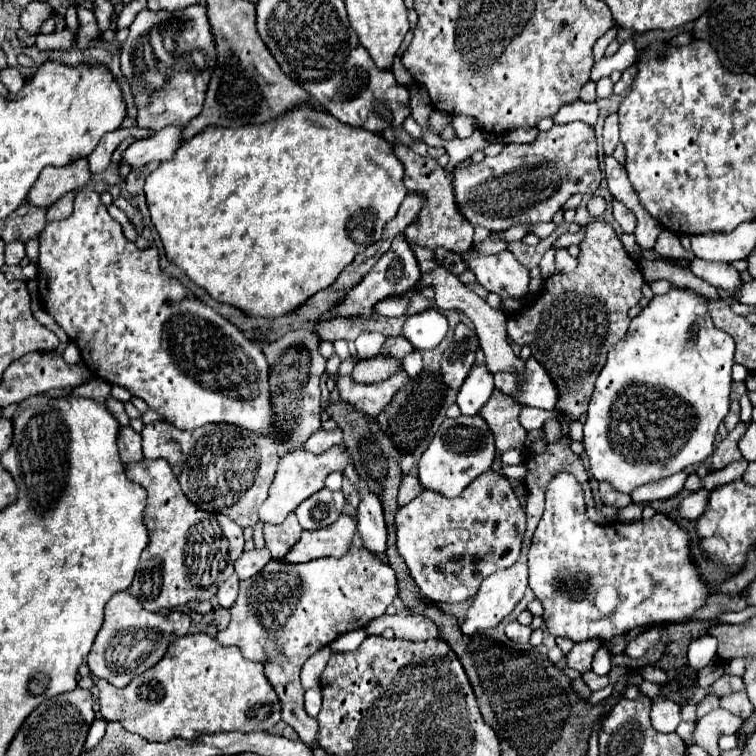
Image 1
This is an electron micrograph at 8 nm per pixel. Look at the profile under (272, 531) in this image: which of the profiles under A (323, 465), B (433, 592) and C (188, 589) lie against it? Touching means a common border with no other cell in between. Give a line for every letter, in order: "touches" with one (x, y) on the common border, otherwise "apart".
A: touches (279, 522)
B: apart
C: apart

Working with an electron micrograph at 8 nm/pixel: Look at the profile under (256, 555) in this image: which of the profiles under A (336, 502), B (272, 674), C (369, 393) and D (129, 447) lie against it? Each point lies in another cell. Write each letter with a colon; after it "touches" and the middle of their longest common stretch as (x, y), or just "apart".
A: apart
B: touches (257, 572)
C: apart
D: apart

